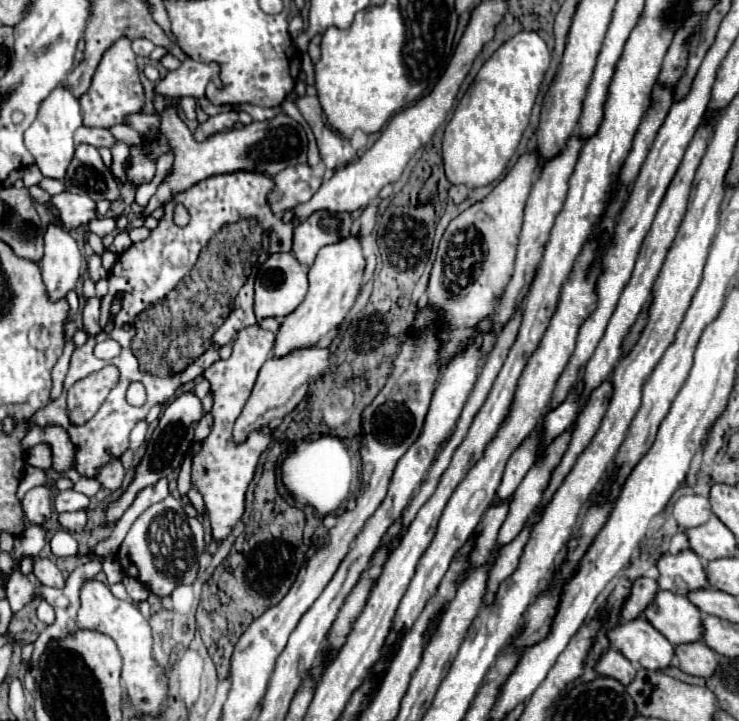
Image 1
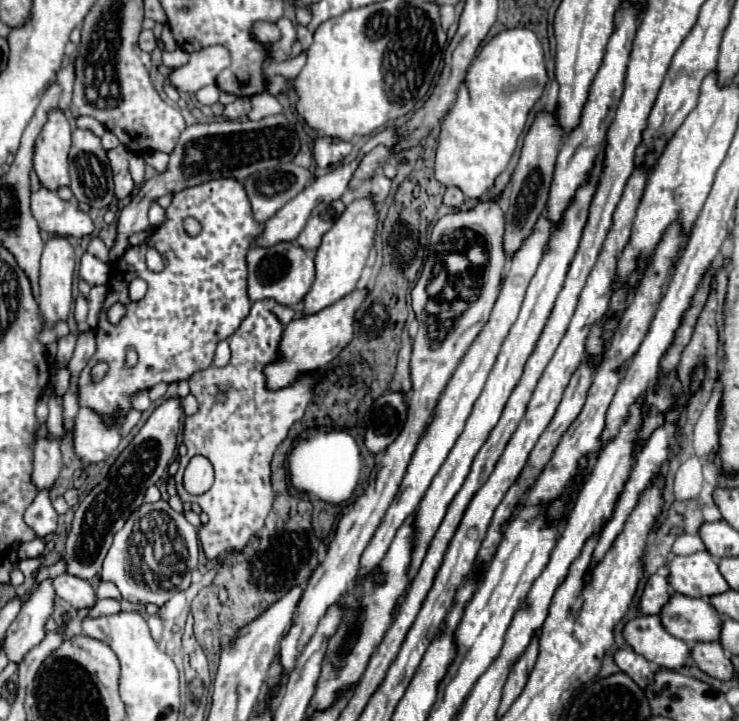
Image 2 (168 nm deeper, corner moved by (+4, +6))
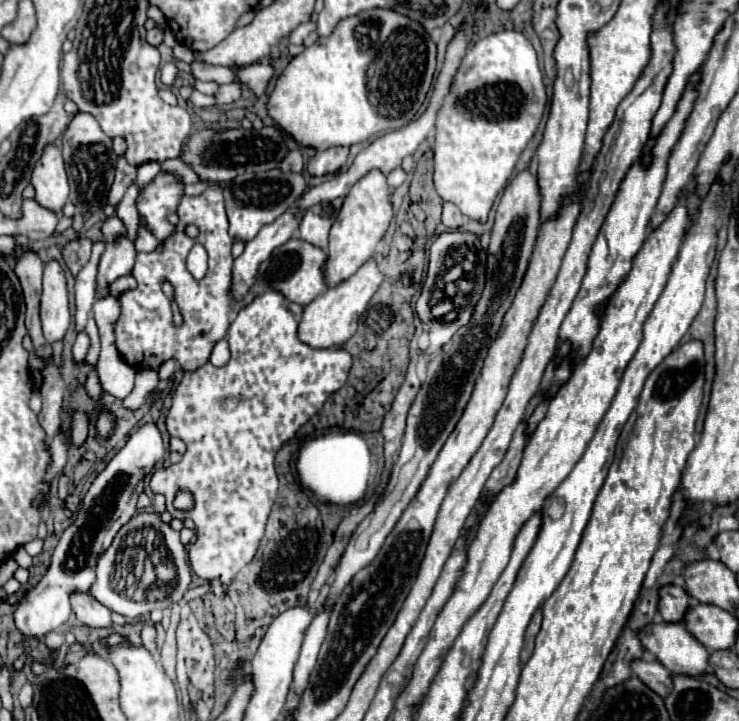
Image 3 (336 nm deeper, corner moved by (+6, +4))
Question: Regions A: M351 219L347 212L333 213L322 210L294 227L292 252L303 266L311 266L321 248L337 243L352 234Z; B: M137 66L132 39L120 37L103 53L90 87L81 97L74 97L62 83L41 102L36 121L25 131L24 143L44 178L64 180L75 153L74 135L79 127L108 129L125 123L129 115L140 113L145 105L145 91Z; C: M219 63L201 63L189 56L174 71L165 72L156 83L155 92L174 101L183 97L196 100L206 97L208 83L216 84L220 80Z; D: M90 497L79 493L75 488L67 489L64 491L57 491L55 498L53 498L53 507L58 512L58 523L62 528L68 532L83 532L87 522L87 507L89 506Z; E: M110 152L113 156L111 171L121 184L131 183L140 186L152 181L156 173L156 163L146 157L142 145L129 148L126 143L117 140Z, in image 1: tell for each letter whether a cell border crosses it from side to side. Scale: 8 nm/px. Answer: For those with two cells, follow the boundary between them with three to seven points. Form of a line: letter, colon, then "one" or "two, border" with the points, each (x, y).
A: one
B: two, border (78, 97), (80, 111), (83, 125)
C: one
D: two, border (86, 510), (79, 509), (58, 513)
E: two, border (130, 148), (131, 158), (126, 168), (126, 179), (128, 182)

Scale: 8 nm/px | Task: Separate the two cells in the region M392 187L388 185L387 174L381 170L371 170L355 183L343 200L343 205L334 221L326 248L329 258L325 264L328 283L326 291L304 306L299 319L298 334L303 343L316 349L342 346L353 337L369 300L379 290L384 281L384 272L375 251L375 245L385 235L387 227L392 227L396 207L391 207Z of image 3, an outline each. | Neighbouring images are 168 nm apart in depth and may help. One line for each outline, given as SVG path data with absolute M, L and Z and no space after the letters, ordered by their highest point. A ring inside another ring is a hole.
M371 170L355 183L343 200L343 205L334 221L326 248L329 258L325 264L328 286L350 279L367 260L376 257L375 245L385 235L387 227L392 227L396 207L391 207L392 187L388 185L387 174L381 170Z
M377 257L367 260L351 275L350 279L345 279L337 285L328 286L322 295L304 306L298 328L299 338L303 343L307 343L310 347L316 347L316 349L324 349L342 346L349 338L353 337L360 318L367 310L369 300L373 298L385 279L380 263L378 262L378 265L375 263L377 260Z

